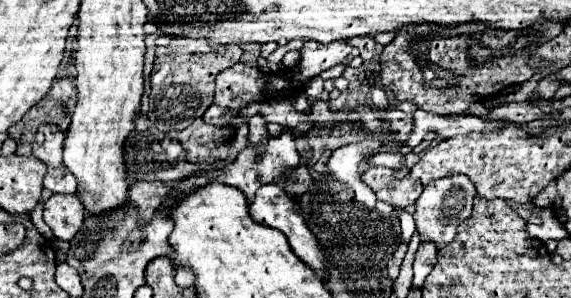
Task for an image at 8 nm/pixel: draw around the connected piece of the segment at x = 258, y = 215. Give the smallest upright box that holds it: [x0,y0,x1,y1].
[250,184,326,280]

